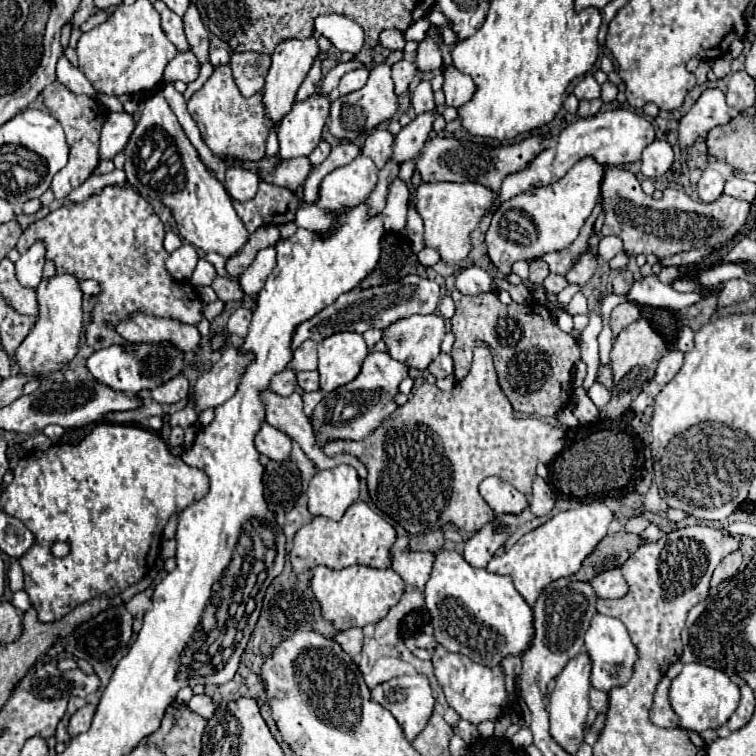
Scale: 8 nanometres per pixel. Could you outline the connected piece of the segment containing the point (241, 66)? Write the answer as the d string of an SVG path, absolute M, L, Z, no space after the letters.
M236 52L232 54L230 68L234 72L234 80L244 96L252 96L262 90L266 82L266 74L270 68L270 56L258 52Z

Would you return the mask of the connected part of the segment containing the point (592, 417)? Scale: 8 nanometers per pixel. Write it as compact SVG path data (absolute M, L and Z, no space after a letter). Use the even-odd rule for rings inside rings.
M578 386L578 388L574 390L574 396L576 396L578 406L580 406L580 408L576 408L574 416L580 420L580 424L596 422L596 420L598 420L598 408L594 406L594 402L590 402L588 392L586 392L582 386Z

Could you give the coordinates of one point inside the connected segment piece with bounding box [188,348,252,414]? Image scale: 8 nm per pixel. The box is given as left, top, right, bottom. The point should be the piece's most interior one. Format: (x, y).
(214, 387)

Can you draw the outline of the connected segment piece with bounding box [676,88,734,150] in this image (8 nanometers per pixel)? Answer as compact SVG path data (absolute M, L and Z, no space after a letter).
M718 88L706 90L698 102L690 108L690 112L680 120L678 128L678 150L688 150L694 146L700 134L708 134L714 126L730 122L734 116L732 108L728 108L724 92Z

